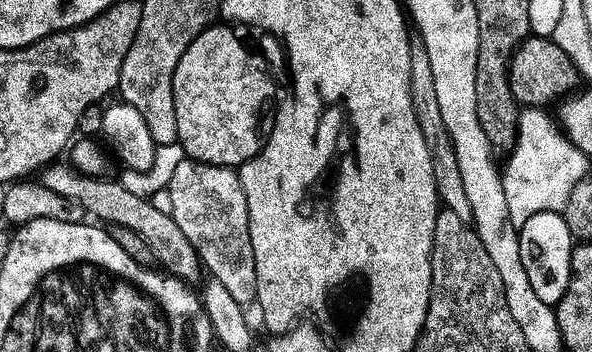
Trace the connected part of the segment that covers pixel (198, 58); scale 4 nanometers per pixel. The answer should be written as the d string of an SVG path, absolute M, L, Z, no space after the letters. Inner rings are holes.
M228 23L213 25L198 35L194 43L190 43L190 51L182 55L178 71L174 71L174 111L178 114L178 145L184 148L183 156L235 170L263 151L276 125L278 112L275 101L276 81L268 70L268 61L262 54L256 53L254 46L247 45L239 32L243 33Z

